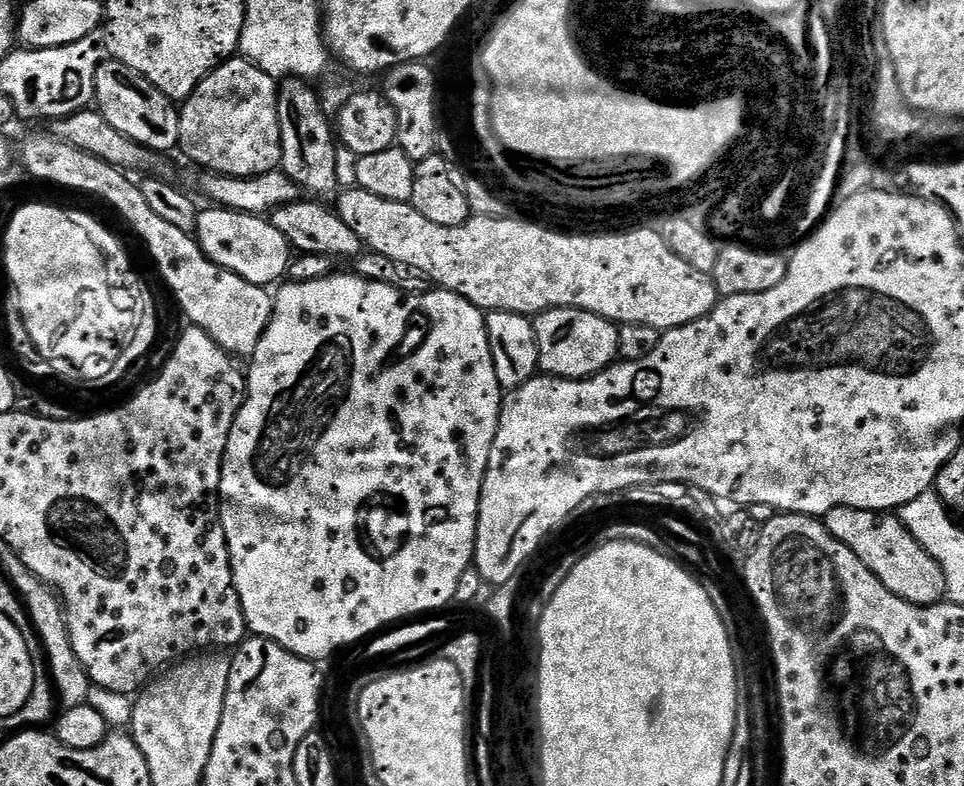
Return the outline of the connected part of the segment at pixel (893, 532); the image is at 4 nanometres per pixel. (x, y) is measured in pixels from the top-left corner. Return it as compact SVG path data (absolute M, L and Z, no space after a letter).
M835 508L830 510L826 517L828 532L842 546L849 548L898 598L902 598L911 604L939 604L947 597L946 578L942 574L942 566L914 542L910 530L902 526L899 515L892 512L871 512L861 508Z

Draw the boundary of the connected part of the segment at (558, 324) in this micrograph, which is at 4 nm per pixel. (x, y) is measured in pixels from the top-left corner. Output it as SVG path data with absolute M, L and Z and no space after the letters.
M551 308L539 313L534 323L541 373L567 380L584 380L609 368L617 359L620 329L598 314L581 308Z

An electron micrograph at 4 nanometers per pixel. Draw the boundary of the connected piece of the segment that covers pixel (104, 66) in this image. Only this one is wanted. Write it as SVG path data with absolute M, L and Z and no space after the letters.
M108 58L98 66L95 107L126 138L161 154L168 154L180 142L180 113L177 105L158 90L138 70Z

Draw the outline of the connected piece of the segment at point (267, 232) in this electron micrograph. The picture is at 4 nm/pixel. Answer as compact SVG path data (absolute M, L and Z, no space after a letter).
M208 206L205 212L203 209L196 213L194 235L206 259L246 278L246 282L272 286L285 279L290 263L290 245L282 233L274 230L271 219Z

